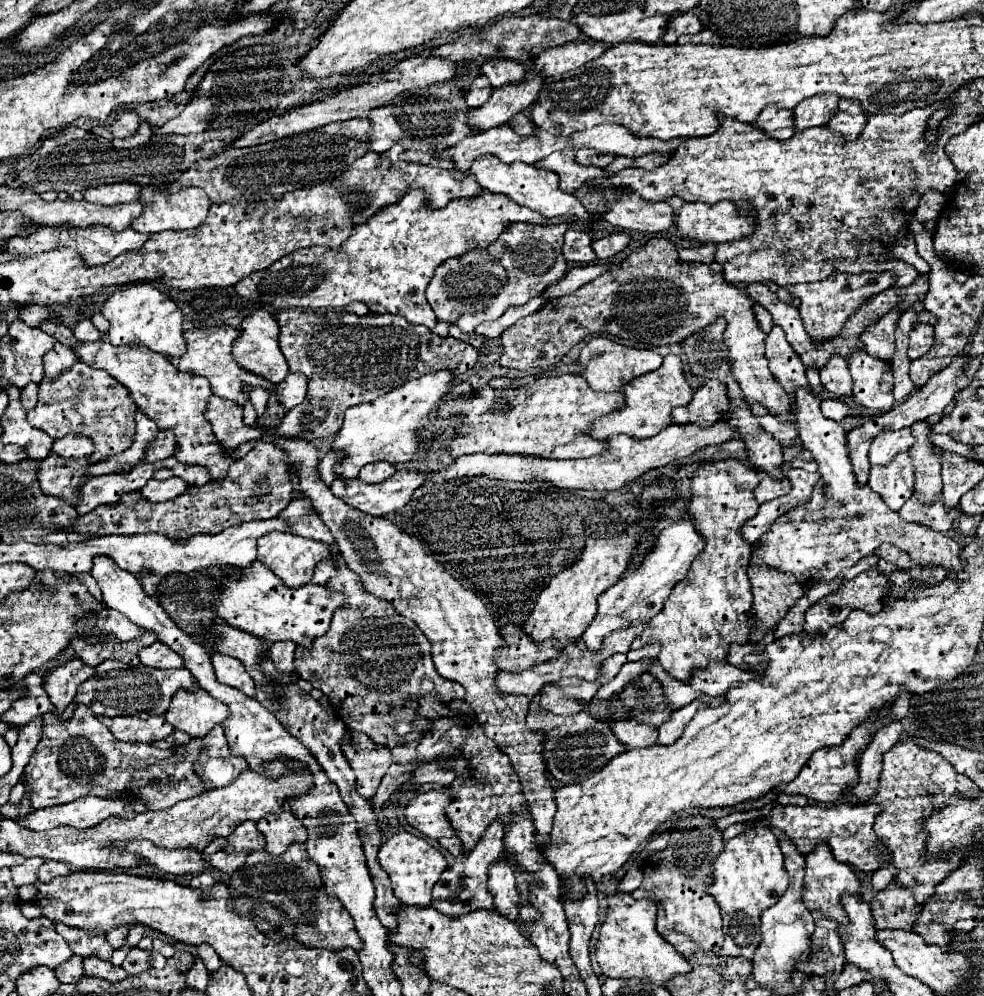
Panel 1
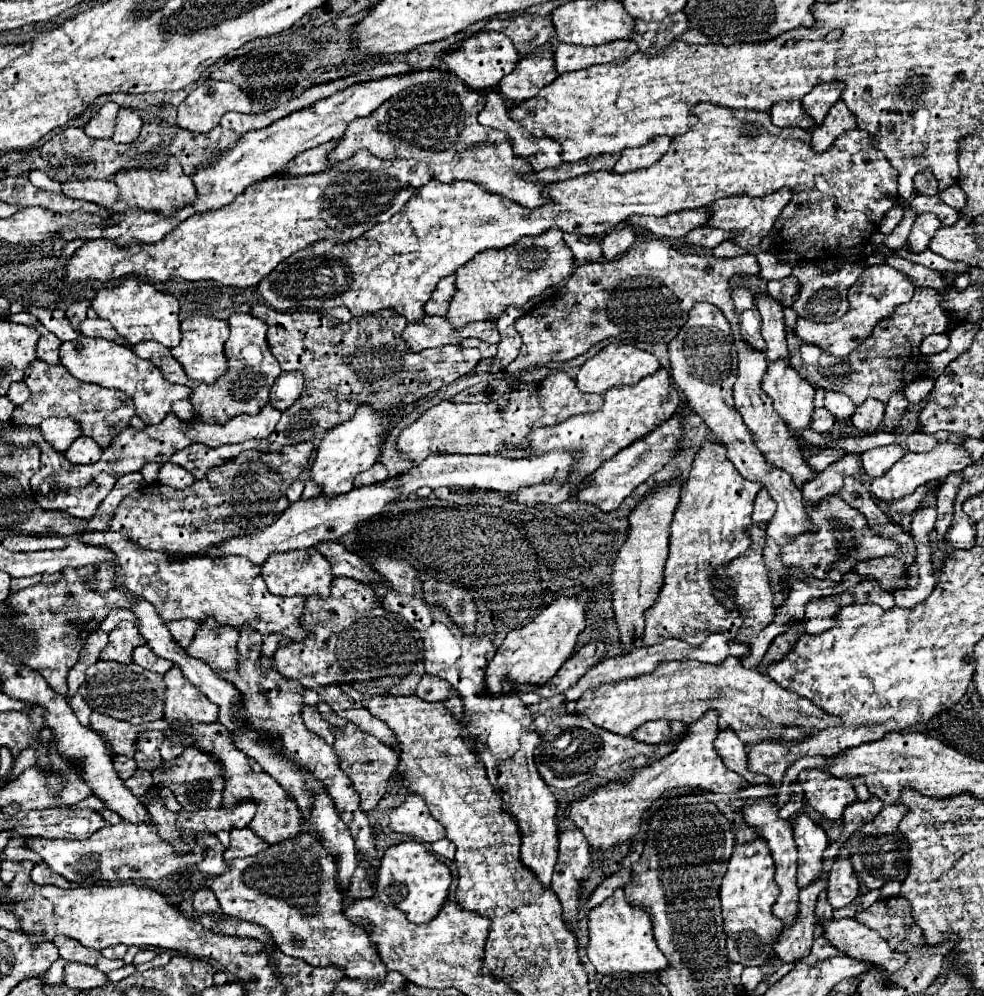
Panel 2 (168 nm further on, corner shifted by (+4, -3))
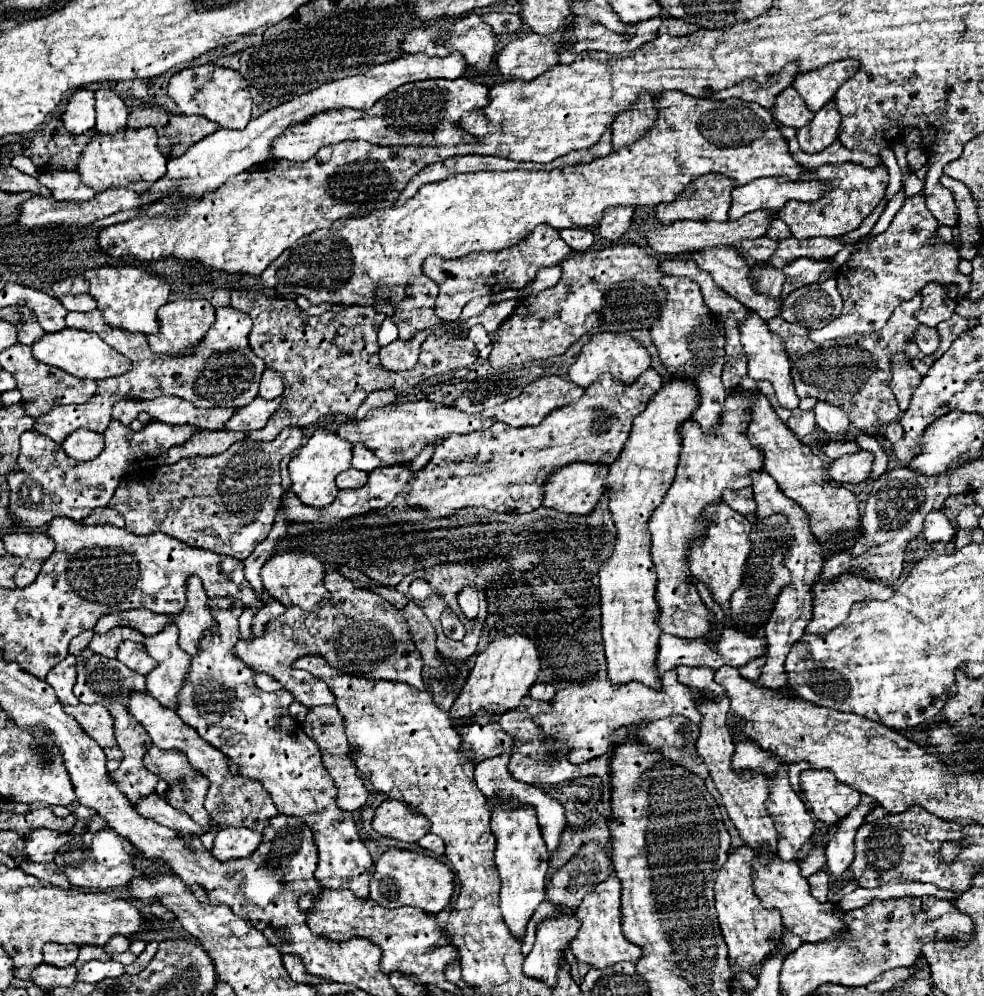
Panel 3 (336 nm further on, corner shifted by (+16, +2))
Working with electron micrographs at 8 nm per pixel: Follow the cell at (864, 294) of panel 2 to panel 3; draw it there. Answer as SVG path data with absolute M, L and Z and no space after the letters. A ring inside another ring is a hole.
M916 194L912 198L906 198L890 226L876 236L876 240L868 242L868 238L860 240L860 248L852 254L852 258L836 270L838 290L844 300L844 308L840 312L840 318L832 320L828 326L818 330L808 330L808 336L812 342L824 342L834 338L844 338L852 334L868 334L880 330L894 308L904 302L912 300L928 282L938 284L958 284L960 286L960 298L968 292L968 276L962 276L956 266L960 262L960 254L956 248L944 246L942 242L936 242L932 238L932 230L936 230L938 220L932 218L930 210L926 208L924 194Z

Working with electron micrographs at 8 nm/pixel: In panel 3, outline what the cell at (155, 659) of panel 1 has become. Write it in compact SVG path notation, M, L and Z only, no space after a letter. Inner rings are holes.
M122 642L118 646L118 660L140 674L148 674L152 668L156 668L156 662L148 656L146 646L140 642Z

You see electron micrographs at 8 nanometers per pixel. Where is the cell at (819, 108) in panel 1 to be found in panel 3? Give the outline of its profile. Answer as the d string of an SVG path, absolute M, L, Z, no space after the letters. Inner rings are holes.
M834 62L818 70L810 70L792 82L802 100L812 112L818 112L826 102L830 102L840 88L840 84L856 72L856 62Z

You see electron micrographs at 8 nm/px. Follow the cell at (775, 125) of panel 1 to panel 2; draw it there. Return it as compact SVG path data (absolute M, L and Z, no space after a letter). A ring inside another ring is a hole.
M798 99L792 101L780 101L770 109L770 117L772 123L778 127L802 127L802 129L810 129L812 117L802 109L802 103Z

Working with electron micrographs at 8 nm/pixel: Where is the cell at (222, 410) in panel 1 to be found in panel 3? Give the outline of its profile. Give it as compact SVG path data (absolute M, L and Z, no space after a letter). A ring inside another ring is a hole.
M232 306L216 308L216 322L212 324L212 330L208 330L204 342L196 346L196 354L188 354L188 358L154 354L148 348L148 340L144 334L124 334L124 330L112 330L104 322L100 310L68 312L66 326L96 332L108 346L130 358L132 370L121 376L100 380L96 398L92 398L92 402L54 406L48 414L40 416L34 424L34 430L52 438L54 442L62 442L68 434L72 434L72 430L78 428L88 428L102 434L108 426L112 402L116 402L116 398L152 400L162 394L174 394L192 402L198 408L242 408L258 396L258 382L262 372L266 370L264 360L258 358L248 344L252 318L246 312L234 310Z

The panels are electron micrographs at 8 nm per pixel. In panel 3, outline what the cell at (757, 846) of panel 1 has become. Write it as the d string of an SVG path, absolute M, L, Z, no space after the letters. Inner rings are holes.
M750 846L734 848L728 854L726 864L718 872L714 884L714 898L716 898L716 912L722 936L728 946L728 956L736 962L742 970L760 964L772 950L776 950L776 942L780 940L782 930L782 916L778 910L768 910L762 906L760 898L752 888L752 860L756 858Z

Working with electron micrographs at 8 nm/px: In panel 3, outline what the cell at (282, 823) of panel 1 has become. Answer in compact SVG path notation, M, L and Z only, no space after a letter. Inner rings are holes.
M132 694L126 708L146 728L154 746L164 748L164 750L172 748L172 750L184 752L188 762L192 764L192 768L202 772L208 778L210 788L208 788L204 802L208 802L206 810L208 810L210 818L218 824L218 828L244 826L244 828L262 832L270 824L270 818L274 818L278 814L278 810L276 810L272 798L268 796L268 792L264 790L264 786L258 780L234 776L232 770L228 770L230 760L220 750L216 750L212 744L208 744L204 738L200 738L200 734L192 726L184 724L182 718L174 710L160 706L160 702L156 702L148 694Z

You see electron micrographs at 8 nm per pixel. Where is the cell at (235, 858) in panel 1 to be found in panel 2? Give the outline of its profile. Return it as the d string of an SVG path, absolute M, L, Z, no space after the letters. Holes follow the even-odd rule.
M206 835L206 841L202 841L204 845L204 859L198 863L198 869L204 875L220 875L228 869L226 861L222 859L222 853L218 853L218 841L214 839L214 835Z

